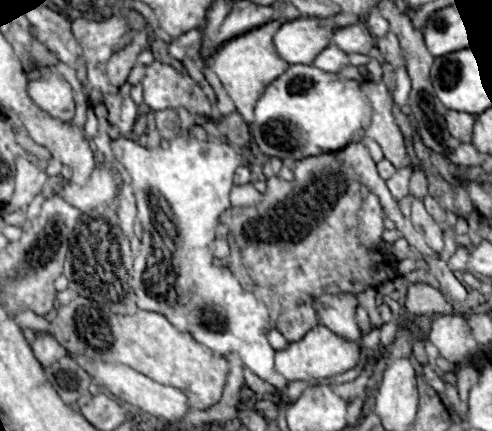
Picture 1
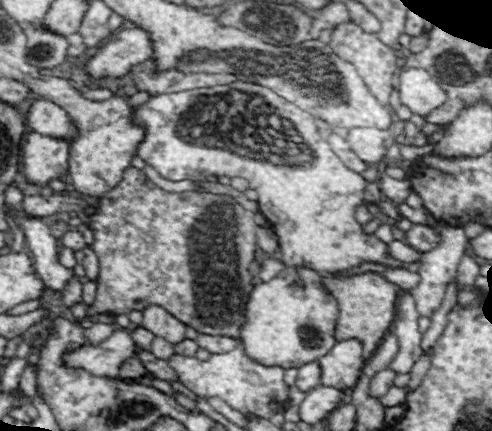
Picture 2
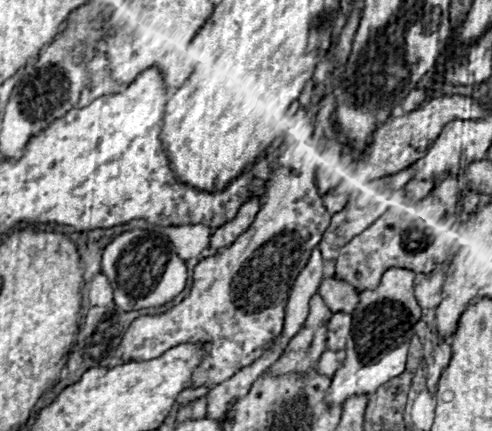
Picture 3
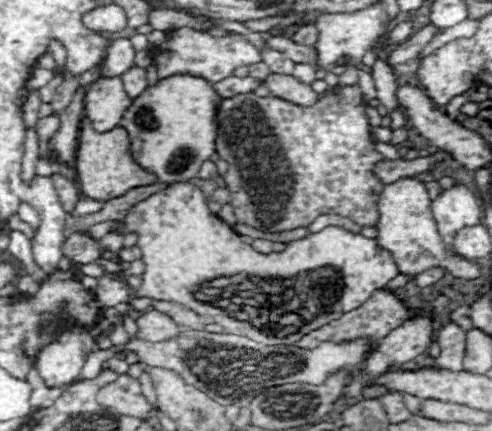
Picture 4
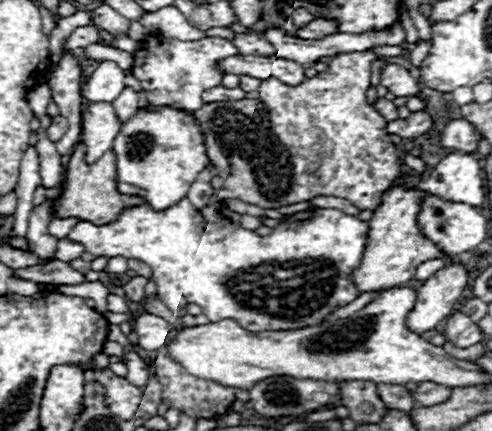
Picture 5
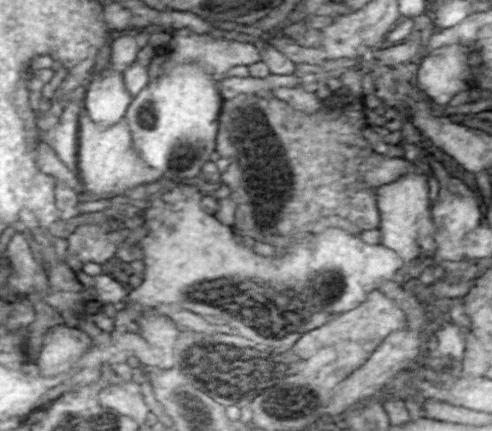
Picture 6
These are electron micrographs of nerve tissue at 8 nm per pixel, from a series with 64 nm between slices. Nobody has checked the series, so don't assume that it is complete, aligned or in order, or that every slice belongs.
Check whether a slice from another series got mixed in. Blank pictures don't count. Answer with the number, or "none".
3

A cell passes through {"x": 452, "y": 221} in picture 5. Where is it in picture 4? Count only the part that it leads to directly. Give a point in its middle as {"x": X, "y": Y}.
{"x": 474, "y": 243}

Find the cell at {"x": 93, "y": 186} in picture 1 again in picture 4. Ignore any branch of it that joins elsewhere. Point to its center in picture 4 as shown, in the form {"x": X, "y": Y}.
{"x": 153, "y": 326}

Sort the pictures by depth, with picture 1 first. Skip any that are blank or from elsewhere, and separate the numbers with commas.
1, 6, 4, 2, 5

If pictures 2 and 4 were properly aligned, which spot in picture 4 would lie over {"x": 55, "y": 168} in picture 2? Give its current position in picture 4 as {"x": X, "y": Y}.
{"x": 442, "y": 196}

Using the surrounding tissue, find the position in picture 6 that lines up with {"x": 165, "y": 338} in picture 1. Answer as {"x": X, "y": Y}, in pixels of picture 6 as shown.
{"x": 326, "y": 339}

